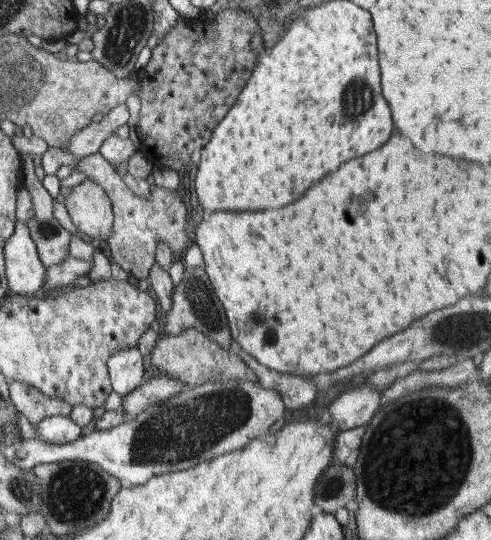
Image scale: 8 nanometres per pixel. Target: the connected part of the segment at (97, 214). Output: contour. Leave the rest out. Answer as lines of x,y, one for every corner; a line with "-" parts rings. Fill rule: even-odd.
84,180
72,187
72,191
66,196
64,204
68,211
68,217
77,226
79,231
86,233
91,238
101,237
107,241
112,232
114,213
112,203
107,192
93,180

